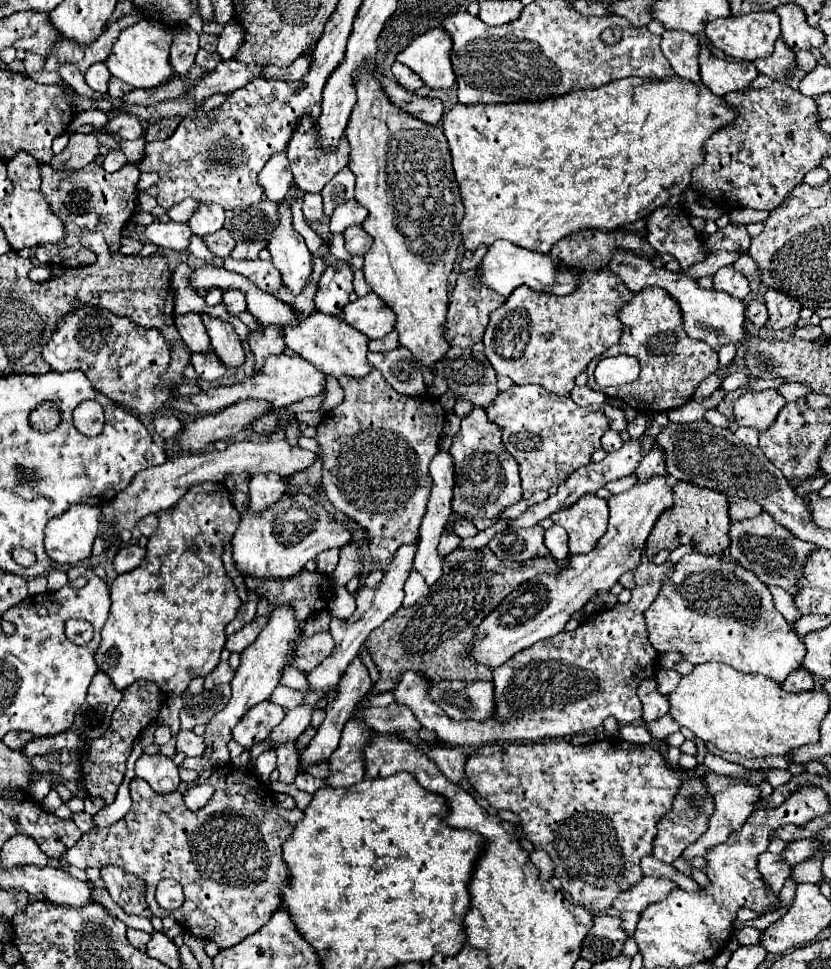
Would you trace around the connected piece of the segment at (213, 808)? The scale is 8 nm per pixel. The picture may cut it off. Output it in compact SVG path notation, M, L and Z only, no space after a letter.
M229 765L215 767L207 783L215 789L209 803L199 811L189 811L183 803L183 791L187 791L191 785L181 783L179 789L173 793L157 793L151 789L147 781L135 777L131 781L133 805L129 813L121 821L105 829L93 827L87 833L83 833L83 837L63 853L59 865L63 869L67 865L79 869L89 869L89 867L103 869L107 865L119 865L121 869L135 873L147 883L147 901L149 901L149 893L155 891L161 879L173 877L183 887L185 903L181 909L169 911L169 915L175 917L177 923L181 923L183 929L187 929L195 937L211 939L221 949L237 945L241 939L257 933L281 905L279 891L289 875L281 855L281 845L293 833L293 827L303 817L303 811L297 807L283 809L275 805L275 801L271 799L273 793L269 791L269 785L257 779L257 775L253 773L253 765L235 767L235 769Z

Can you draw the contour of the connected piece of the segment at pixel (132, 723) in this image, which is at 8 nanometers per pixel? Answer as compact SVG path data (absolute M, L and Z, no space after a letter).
M135 681L127 691L123 691L123 701L117 705L113 713L111 727L105 731L103 737L93 739L89 751L81 757L81 767L83 767L83 779L85 779L85 789L91 797L103 797L105 803L115 801L117 787L123 781L125 773L125 761L133 751L133 745L141 731L159 715L163 703L163 693L157 689L157 685L147 683L147 681Z

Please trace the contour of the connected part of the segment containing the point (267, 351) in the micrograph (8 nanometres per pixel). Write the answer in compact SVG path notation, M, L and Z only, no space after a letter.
M269 325L253 331L249 335L249 349L255 355L255 369L259 371L269 355L281 355L285 351L283 329L279 325Z

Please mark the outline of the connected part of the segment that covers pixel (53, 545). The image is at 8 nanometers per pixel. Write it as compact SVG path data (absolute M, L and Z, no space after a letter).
M73 505L45 527L45 553L57 565L75 565L91 557L93 537L97 537L97 507Z

